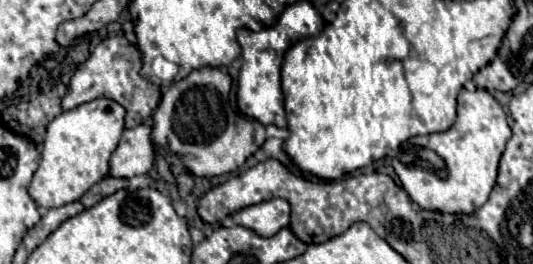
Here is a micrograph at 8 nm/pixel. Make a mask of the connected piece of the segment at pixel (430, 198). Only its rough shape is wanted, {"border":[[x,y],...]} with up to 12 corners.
{"border":[[462,90],[458,118],[392,160],[422,210],[472,214],[512,136],[502,106]]}

